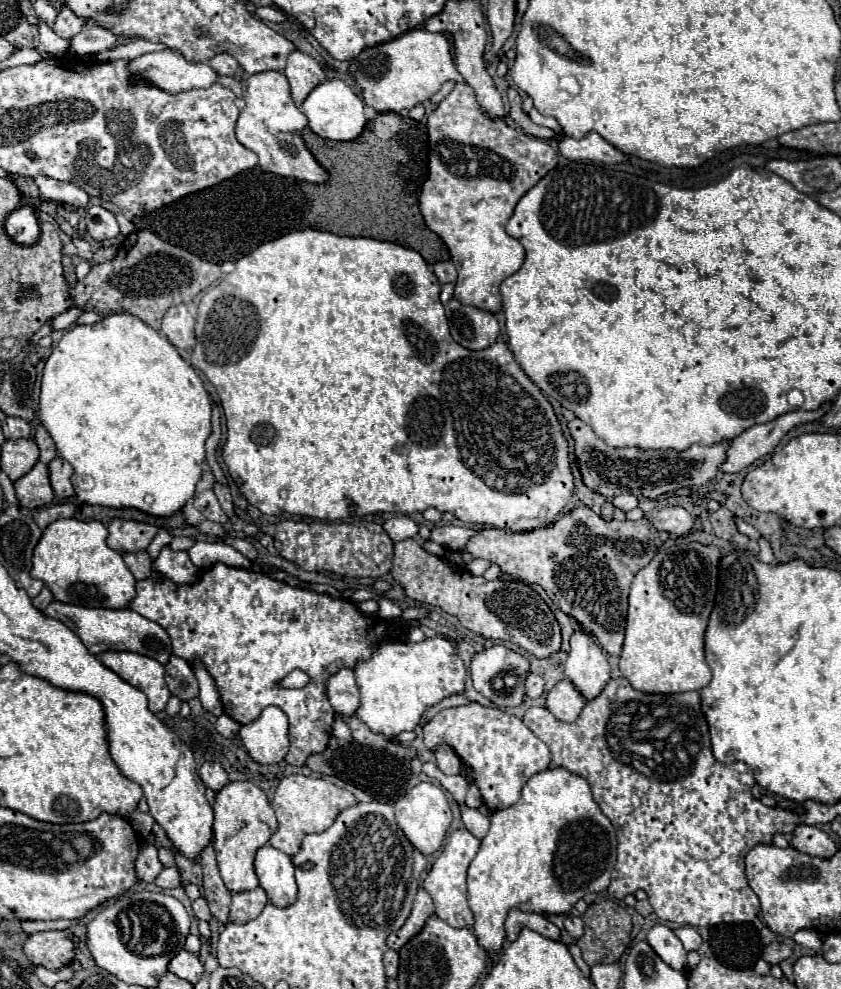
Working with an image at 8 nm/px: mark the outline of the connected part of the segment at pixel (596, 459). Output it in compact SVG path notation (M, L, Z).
M574 418L568 422L570 436L574 440L574 456L578 460L578 470L582 482L588 490L604 496L606 500L634 494L638 498L656 500L662 494L676 492L678 488L696 488L704 486L716 478L720 466L726 462L726 452L732 440L722 440L712 446L692 444L688 450L640 450L640 448L612 448L600 436L592 432L588 424Z

